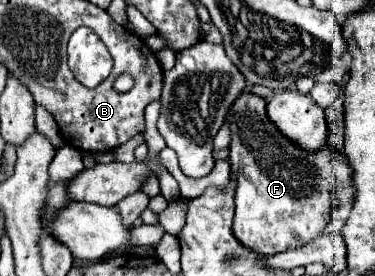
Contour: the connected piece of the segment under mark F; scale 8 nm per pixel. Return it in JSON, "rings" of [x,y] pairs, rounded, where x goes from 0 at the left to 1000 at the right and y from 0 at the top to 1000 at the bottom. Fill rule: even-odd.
{"rings":[[[651,326],[613,391],[608,442],[619,471],[613,594],[619,616],[635,630],[629,775],[624,775],[619,848],[629,855],[629,870],[640,870],[645,891],[699,928],[725,928],[741,913],[763,913],[773,899],[795,899],[843,862],[853,841],[864,841],[869,783],[885,783],[891,739],[901,739],[901,761],[939,754],[944,681],[933,674],[933,601],[923,594],[923,572],[907,551],[880,551],[875,522],[837,558],[779,529],[773,507],[763,507],[741,471],[731,471],[731,449],[709,420],[704,355]]]}

